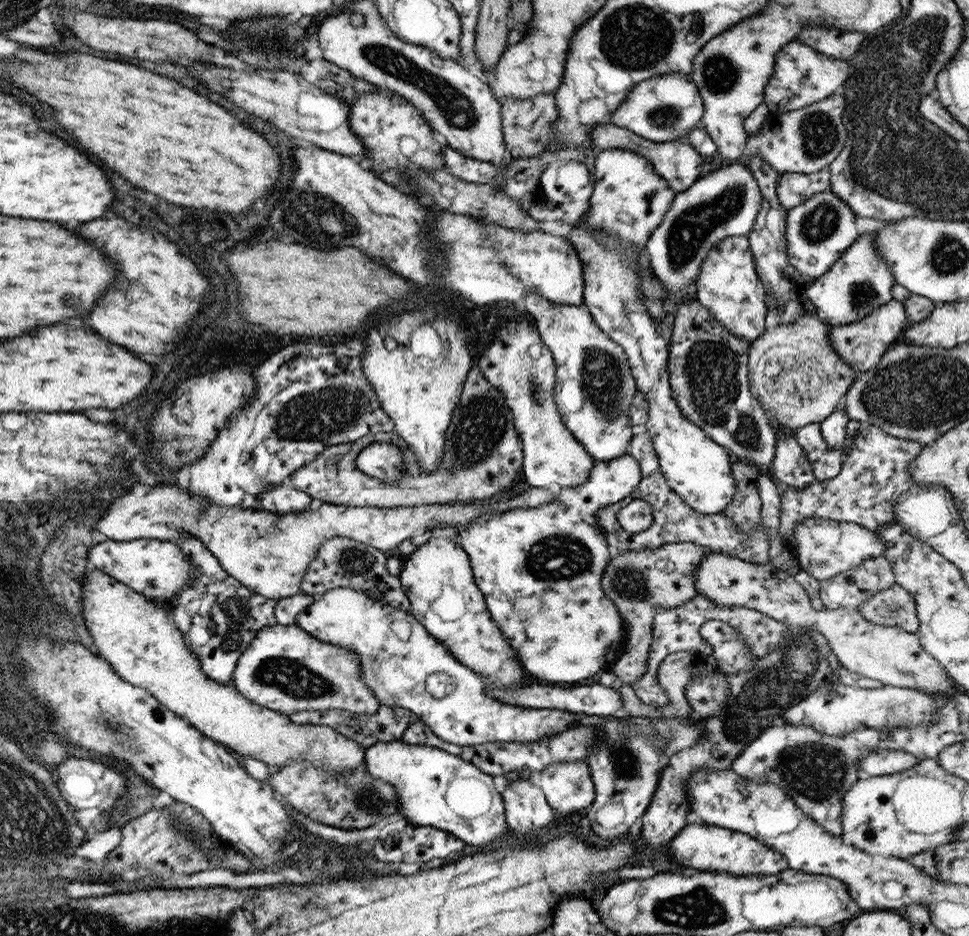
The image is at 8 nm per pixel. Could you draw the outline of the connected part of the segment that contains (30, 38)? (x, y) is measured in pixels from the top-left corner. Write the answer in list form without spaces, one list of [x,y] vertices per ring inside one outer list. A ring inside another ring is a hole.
[[[27,20],[27,22],[23,21],[21,24],[11,27],[11,30],[7,30],[3,36],[13,38],[23,44],[31,44],[31,46],[53,46],[61,40],[63,32],[59,30],[59,26]]]

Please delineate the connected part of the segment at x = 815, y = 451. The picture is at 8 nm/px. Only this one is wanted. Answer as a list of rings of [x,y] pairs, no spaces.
[[[819,422],[807,424],[793,432],[794,439],[807,457],[814,480],[818,482],[829,480],[840,471],[844,456],[843,450],[833,450],[823,442]]]

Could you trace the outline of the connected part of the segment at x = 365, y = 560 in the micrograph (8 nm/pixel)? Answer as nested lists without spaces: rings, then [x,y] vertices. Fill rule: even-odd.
[[[334,536],[325,541],[325,564],[317,562],[314,556],[302,576],[299,592],[317,599],[332,588],[349,587],[384,605],[408,612],[409,601],[401,588],[398,577],[390,575],[384,567],[387,556],[388,552],[358,543],[351,538]]]

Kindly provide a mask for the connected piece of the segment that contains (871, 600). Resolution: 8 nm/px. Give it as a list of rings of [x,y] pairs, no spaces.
[[[897,583],[885,590],[874,592],[863,604],[854,608],[865,620],[881,626],[899,627],[908,633],[916,633],[914,598]]]

